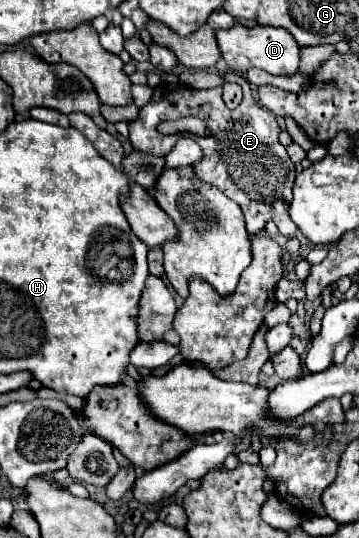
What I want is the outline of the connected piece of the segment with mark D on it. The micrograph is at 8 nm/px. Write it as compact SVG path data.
M235 23L231 29L217 29L215 31L217 45L221 51L221 57L225 59L227 67L233 73L245 73L251 67L263 69L271 75L293 75L299 67L299 45L297 41L285 31L275 27L245 27L241 23Z

